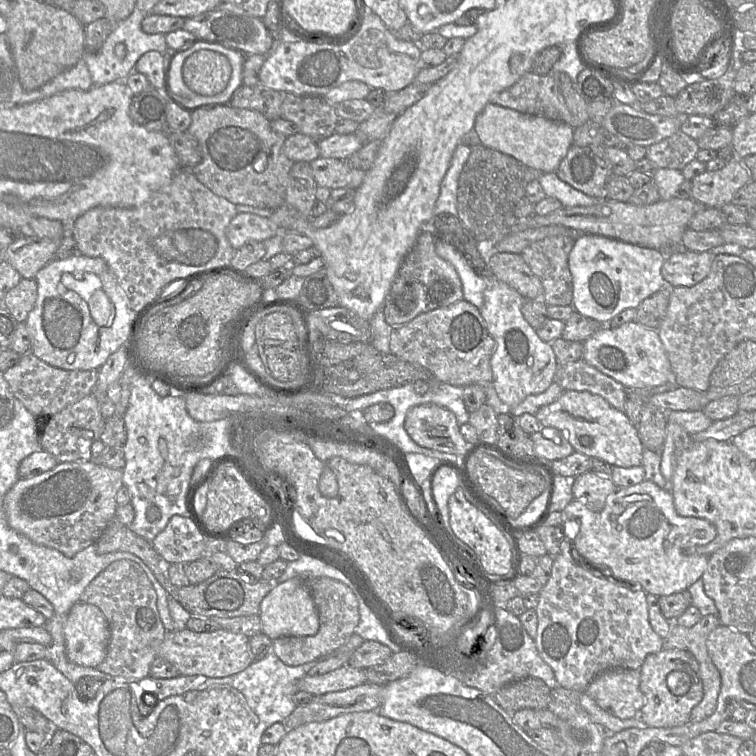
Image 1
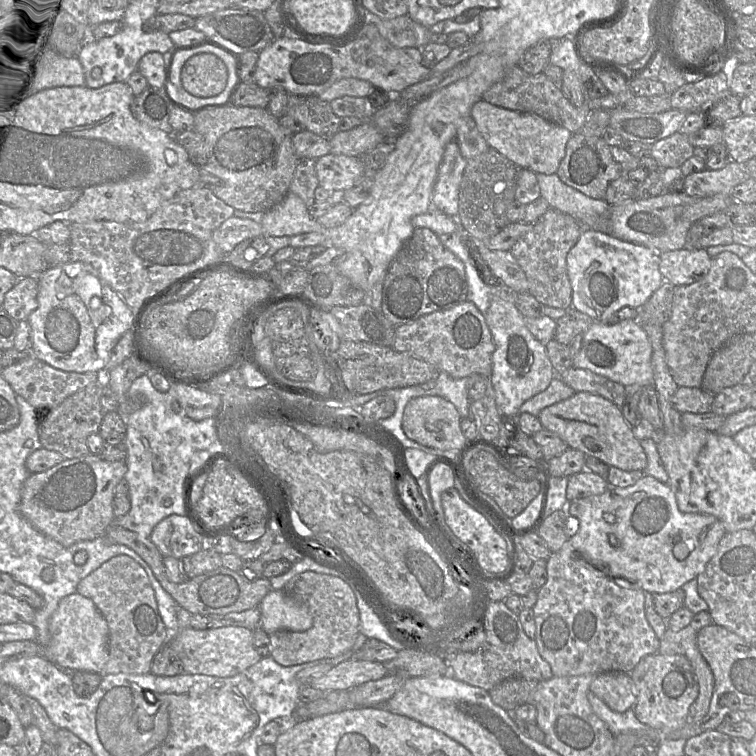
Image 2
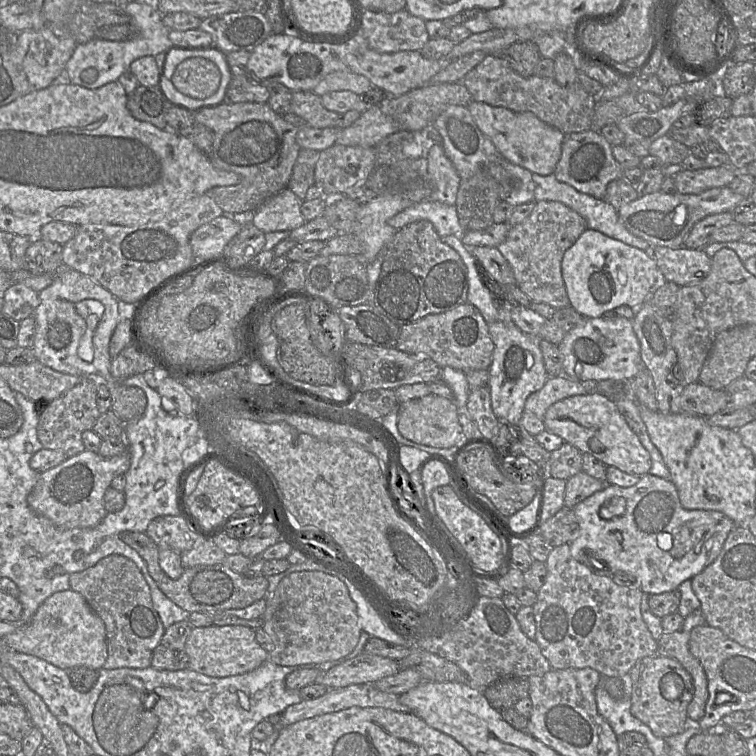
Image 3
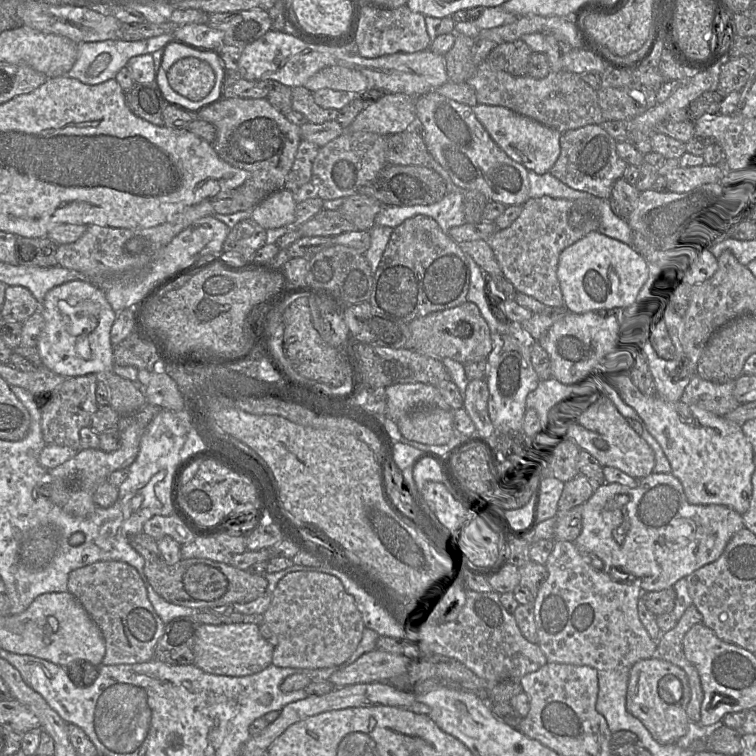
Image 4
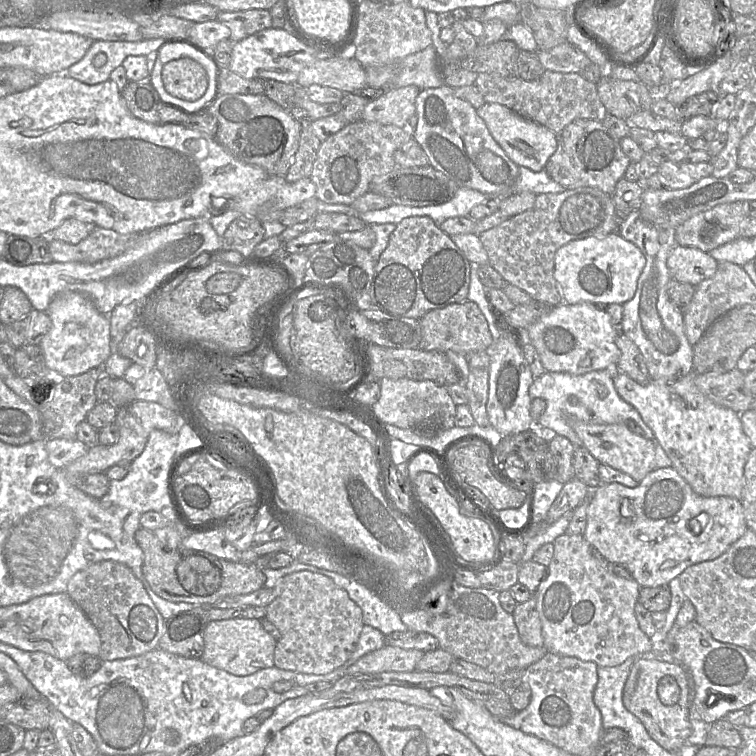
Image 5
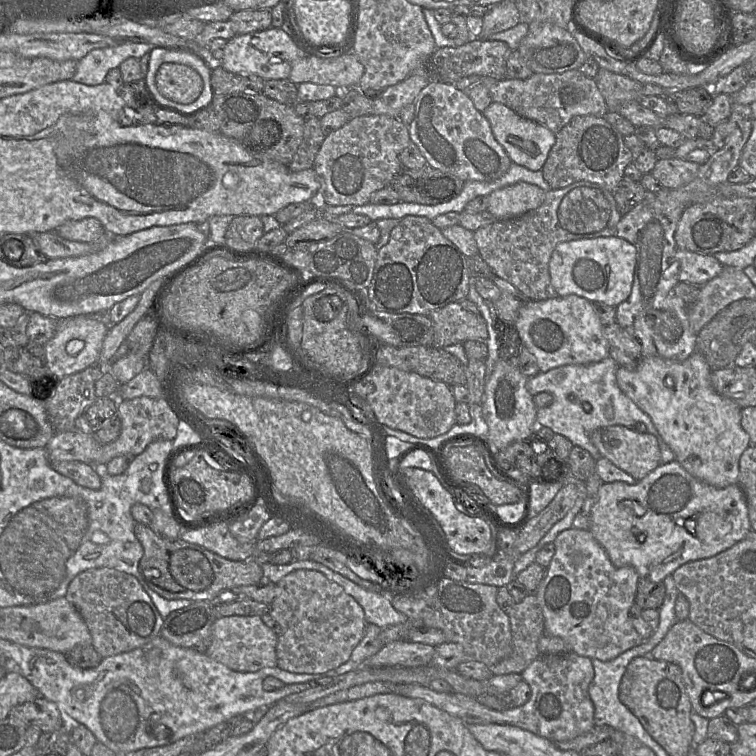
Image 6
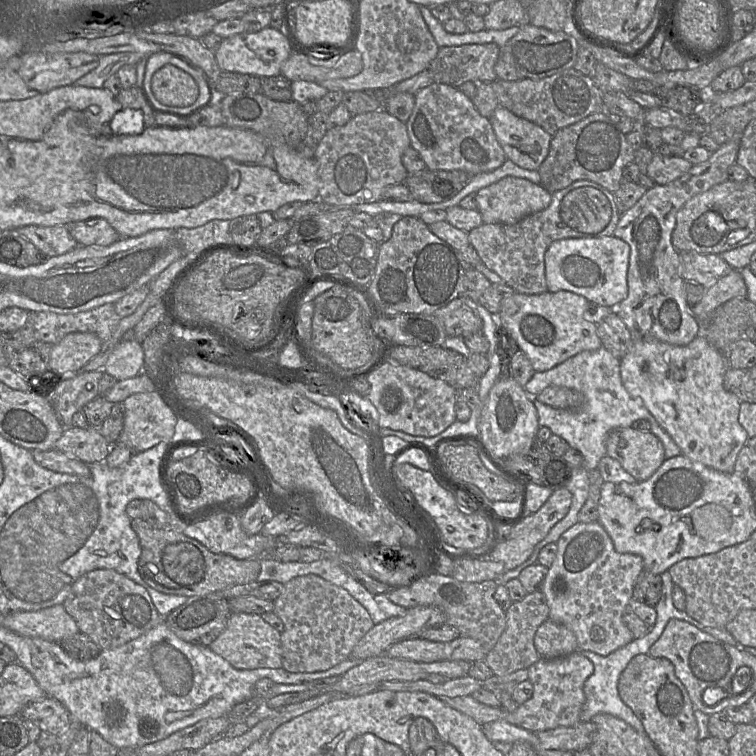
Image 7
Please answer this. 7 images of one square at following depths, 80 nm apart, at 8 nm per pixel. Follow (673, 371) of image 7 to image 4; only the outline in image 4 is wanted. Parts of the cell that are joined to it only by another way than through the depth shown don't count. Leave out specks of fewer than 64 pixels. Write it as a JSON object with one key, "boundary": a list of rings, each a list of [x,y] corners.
{"boundary":[[[624,376],[606,380],[610,380],[612,391],[621,401],[637,412],[659,443],[670,463],[671,473],[681,482],[690,504],[724,505],[740,515],[749,509],[755,453],[741,425],[680,400],[669,402],[657,395],[643,395]]]}

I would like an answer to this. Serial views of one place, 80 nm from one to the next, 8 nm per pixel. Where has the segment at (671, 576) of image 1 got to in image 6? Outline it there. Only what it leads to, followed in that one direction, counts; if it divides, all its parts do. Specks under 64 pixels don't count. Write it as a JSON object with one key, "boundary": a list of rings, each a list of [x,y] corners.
{"boundary":[[[673,460],[660,464],[634,485],[602,483],[591,510],[589,531],[616,567],[633,567],[641,578],[663,581],[681,565],[713,557],[751,530],[741,486],[717,488],[701,482]]]}

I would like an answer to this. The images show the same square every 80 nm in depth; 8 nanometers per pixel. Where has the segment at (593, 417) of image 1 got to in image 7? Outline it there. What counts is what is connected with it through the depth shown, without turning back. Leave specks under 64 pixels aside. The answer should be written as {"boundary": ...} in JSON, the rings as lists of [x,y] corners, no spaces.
{"boundary":[[[632,427],[611,430],[605,446],[607,456],[617,460],[638,482],[650,478],[666,459],[663,443],[656,435]]]}

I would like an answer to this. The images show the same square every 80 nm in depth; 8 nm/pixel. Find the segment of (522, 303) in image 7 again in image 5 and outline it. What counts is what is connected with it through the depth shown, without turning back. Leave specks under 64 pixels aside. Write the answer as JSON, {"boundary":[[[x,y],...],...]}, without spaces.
{"boundary":[[[590,302],[562,303],[553,307],[550,313],[527,329],[517,331],[535,347],[548,372],[582,375],[591,371],[611,369],[620,358],[620,350],[615,342],[620,331],[612,324],[609,314]]]}

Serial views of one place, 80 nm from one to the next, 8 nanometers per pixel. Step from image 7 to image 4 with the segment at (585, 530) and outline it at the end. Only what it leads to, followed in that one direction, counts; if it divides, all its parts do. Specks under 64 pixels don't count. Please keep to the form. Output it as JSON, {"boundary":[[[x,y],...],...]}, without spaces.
{"boundary":[[[555,541],[545,564],[547,578],[534,601],[538,645],[547,662],[590,666],[597,671],[631,668],[636,662],[656,655],[657,641],[650,636],[638,616],[638,600],[643,591],[639,585],[613,581],[607,573],[592,568],[580,555],[574,542]]]}

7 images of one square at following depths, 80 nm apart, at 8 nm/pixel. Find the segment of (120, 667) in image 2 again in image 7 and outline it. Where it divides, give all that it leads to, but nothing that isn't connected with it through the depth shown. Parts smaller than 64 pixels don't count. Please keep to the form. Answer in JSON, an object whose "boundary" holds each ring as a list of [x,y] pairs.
{"boundary":[[[96,569],[79,577],[73,583],[63,606],[75,620],[79,631],[89,636],[100,650],[113,649],[134,640],[163,620],[145,588],[112,569]]]}

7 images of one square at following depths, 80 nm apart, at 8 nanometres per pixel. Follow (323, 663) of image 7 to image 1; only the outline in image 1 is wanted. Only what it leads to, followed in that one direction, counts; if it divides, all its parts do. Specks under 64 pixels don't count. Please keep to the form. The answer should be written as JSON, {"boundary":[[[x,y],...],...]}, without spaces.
{"boundary":[[[327,577],[308,578],[306,582],[317,609],[319,629],[311,636],[286,636],[272,641],[272,651],[287,666],[298,666],[320,656],[329,656],[346,643],[360,620],[357,598],[348,586]]]}

